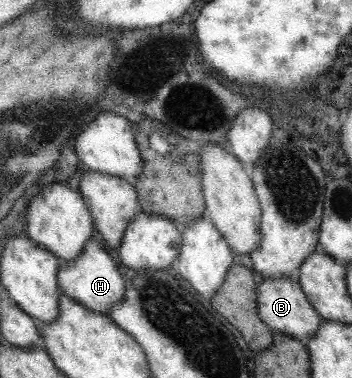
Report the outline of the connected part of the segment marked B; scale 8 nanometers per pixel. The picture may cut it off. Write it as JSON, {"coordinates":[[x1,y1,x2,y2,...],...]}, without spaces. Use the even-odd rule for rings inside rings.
{"coordinates":[[286,276,273,278,258,278,255,286,256,301,258,302,259,318,270,330,287,334,300,342,307,342,312,334,318,332,321,318,315,314,315,309,309,300,305,300,299,286]]}

